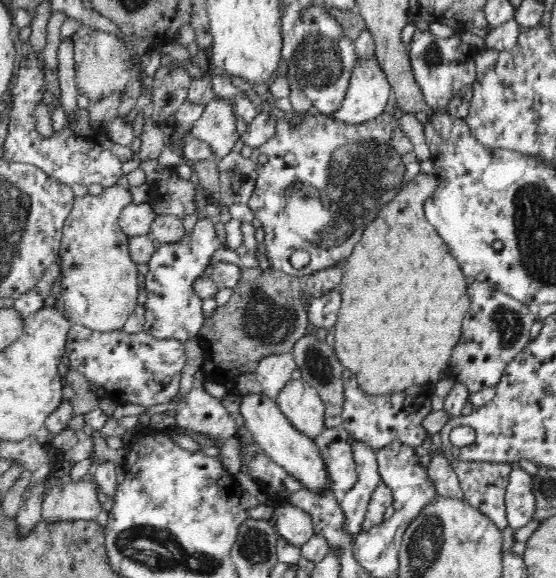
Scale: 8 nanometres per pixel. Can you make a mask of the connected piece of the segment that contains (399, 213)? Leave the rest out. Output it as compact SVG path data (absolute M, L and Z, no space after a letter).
M421 171L407 182L377 217L365 228L361 239L342 266L341 305L335 323L335 356L351 370L367 394L403 392L406 387L429 385L439 380L439 372L449 368L453 347L461 335L462 321L471 309L465 274L425 217L423 203L437 187L433 173Z

